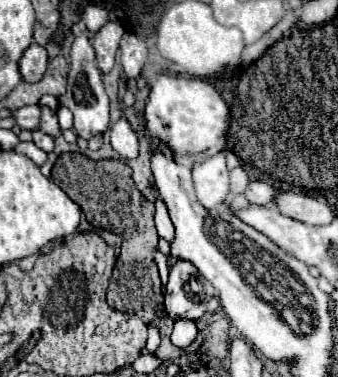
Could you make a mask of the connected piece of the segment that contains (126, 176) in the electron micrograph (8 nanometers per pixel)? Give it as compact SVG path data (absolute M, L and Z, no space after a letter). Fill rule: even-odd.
M63 153L59 155L51 173L53 173L53 181L83 209L87 221L93 227L101 227L123 235L124 240L119 255L122 261L119 262L118 268L115 266L113 269L111 283L107 289L107 303L117 311L133 313L143 321L155 321L159 325L161 345L157 347L155 357L159 357L161 361L177 359L183 353L197 352L203 344L205 334L199 332L195 341L187 349L179 349L169 339L173 331L173 321L167 315L157 312L157 307L163 303L163 289L161 289L158 267L153 261L153 255L157 251L157 241L159 241L153 223L155 207L135 189L131 179L131 169L117 159L93 161L81 153ZM123 263L124 269L128 267L128 273L123 272L121 266Z

